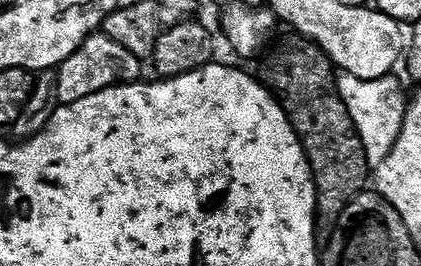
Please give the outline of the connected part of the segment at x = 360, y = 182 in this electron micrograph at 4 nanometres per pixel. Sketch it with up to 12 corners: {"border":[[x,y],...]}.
{"border":[[288,33],[258,78],[304,146],[316,242],[369,186],[366,149],[311,39]]}

